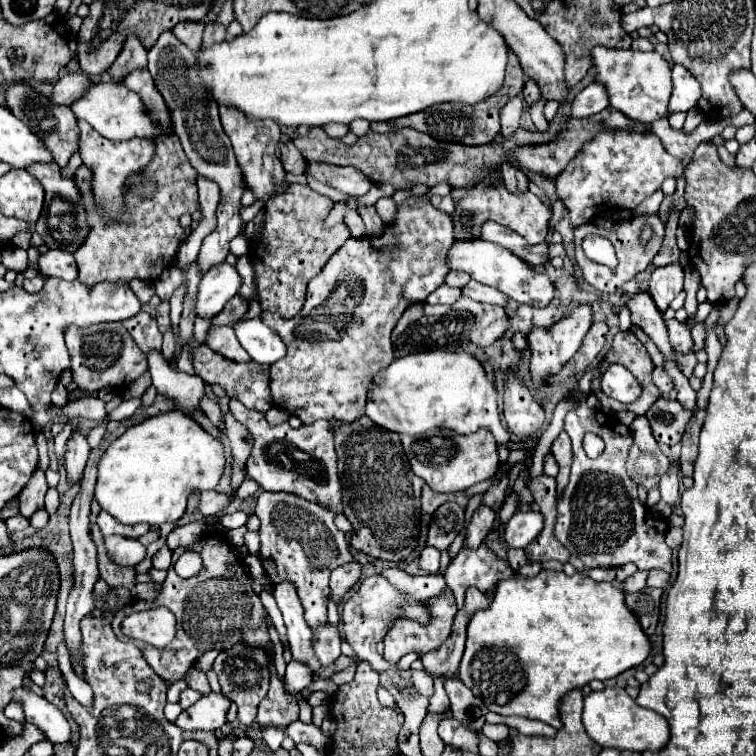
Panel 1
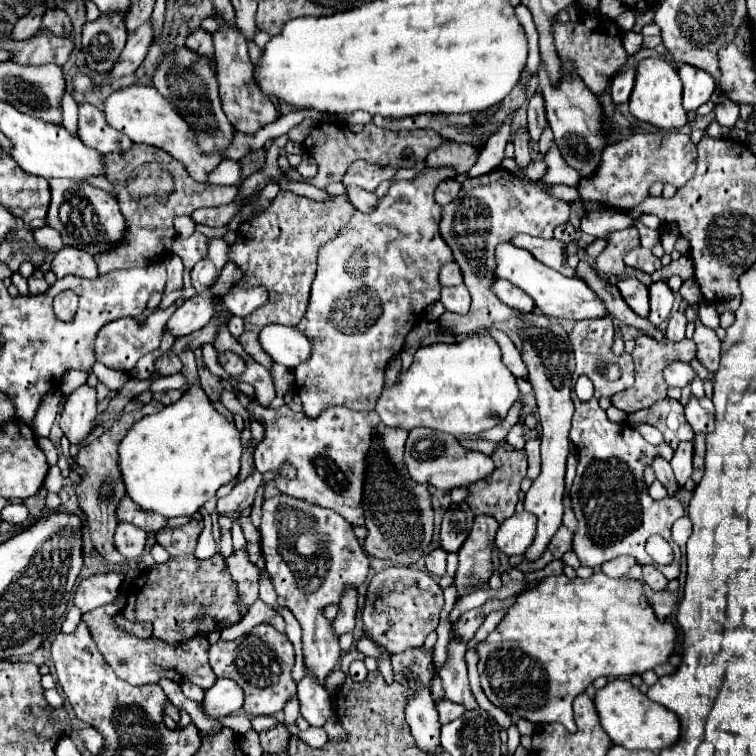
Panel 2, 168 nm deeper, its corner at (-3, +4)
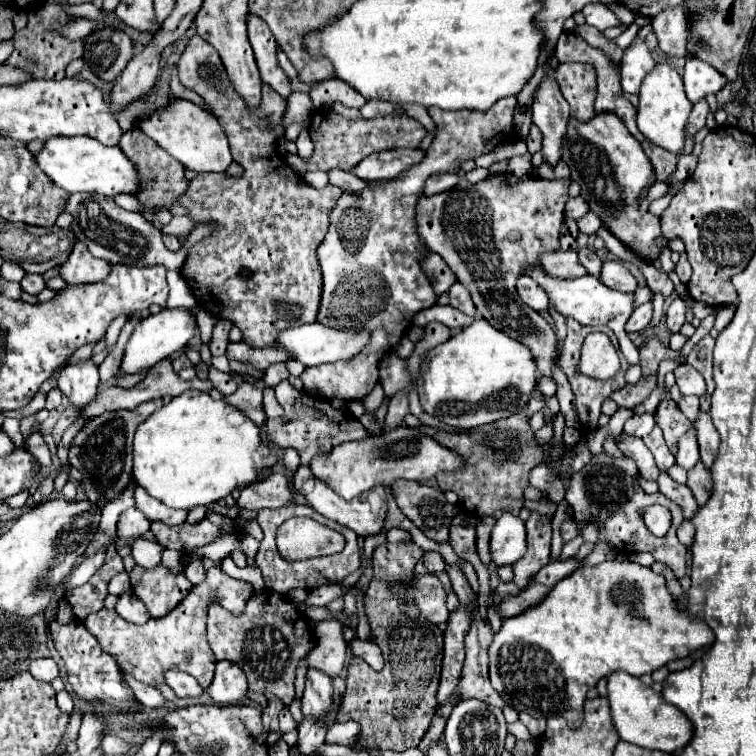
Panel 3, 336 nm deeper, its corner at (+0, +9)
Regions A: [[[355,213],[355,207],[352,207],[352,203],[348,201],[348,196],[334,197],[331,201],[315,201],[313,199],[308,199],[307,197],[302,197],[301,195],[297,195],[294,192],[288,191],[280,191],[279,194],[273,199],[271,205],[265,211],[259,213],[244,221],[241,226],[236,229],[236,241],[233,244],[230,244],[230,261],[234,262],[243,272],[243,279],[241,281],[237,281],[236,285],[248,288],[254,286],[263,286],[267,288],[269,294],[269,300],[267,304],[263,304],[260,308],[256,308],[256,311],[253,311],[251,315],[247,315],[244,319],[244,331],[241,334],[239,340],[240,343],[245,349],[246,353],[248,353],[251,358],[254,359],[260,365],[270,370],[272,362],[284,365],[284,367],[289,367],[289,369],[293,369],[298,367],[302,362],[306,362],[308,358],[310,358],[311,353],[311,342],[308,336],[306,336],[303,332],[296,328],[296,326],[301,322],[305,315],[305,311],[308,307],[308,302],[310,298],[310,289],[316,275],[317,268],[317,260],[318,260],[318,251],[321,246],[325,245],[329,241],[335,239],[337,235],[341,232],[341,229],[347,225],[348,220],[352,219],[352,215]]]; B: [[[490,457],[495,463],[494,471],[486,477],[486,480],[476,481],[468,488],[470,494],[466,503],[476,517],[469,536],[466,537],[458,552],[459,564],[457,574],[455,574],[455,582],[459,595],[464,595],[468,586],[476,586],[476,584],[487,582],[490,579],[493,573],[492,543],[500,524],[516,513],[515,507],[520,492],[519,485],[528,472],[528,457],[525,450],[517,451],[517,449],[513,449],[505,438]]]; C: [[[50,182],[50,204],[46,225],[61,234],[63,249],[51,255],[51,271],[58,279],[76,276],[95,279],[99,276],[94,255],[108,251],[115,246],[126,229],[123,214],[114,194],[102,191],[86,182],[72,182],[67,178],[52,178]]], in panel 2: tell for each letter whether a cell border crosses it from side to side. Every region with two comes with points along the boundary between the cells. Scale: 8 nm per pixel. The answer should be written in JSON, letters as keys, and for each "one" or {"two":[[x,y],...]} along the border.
{"A":{"two":[[295,327],[271,323],[265,324],[259,330],[257,336],[258,343],[272,361]]},"B":{"two":[[476,516],[478,514],[488,514],[499,524]]},"C":{"two":[[65,246],[76,246],[93,255]]}}

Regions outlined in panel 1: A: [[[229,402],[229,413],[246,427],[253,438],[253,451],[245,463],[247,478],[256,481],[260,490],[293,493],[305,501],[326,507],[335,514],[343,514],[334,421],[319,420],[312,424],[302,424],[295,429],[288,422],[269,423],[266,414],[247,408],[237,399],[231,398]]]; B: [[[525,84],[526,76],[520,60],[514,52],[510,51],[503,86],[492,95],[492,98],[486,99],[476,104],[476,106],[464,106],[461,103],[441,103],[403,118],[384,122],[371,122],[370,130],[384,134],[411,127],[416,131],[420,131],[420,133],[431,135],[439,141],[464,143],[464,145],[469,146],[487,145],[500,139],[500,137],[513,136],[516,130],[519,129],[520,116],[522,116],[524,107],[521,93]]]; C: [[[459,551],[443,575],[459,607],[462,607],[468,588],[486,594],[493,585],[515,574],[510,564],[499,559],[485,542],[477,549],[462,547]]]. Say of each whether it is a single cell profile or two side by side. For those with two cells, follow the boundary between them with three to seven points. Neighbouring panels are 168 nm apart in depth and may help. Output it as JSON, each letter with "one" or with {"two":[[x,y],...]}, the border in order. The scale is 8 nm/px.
{"A":"one","B":{"two":[[520,96],[516,95],[511,98],[500,110],[501,136]]},"C":"one"}

